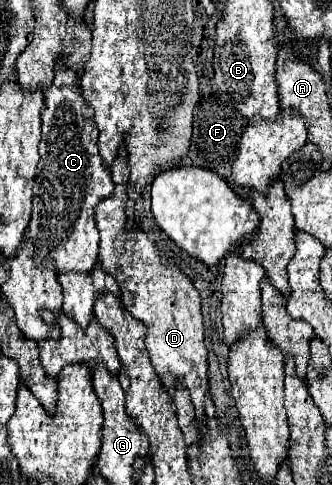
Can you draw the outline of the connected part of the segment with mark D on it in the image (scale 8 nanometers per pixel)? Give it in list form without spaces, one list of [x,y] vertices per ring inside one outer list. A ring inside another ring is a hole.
[[[119,145],[117,157],[111,165],[111,175],[115,183],[115,191],[101,199],[95,207],[97,229],[101,233],[99,241],[99,263],[111,273],[121,289],[121,301],[131,315],[145,323],[147,337],[145,345],[151,355],[153,367],[161,377],[161,383],[173,391],[173,385],[181,379],[189,389],[197,419],[205,415],[205,399],[207,399],[207,349],[203,341],[203,319],[201,319],[201,299],[191,279],[171,263],[163,251],[141,231],[139,225],[129,227],[125,215],[127,203],[127,153],[125,145]]]

